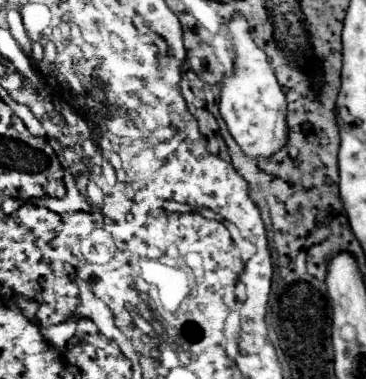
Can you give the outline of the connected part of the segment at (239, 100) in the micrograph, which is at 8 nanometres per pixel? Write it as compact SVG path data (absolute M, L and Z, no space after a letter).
M234 17L230 21L230 35L234 39L236 67L234 73L224 79L222 101L220 101L222 117L228 125L230 135L246 155L270 157L286 143L286 113L284 113L286 99L266 61L264 51L258 49L256 43L252 41L248 33L248 23L240 17Z

